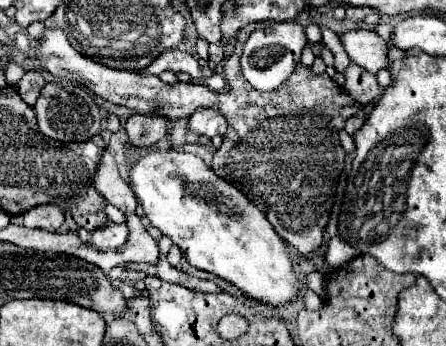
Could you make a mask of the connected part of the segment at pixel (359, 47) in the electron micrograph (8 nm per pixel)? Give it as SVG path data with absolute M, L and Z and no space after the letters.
M349 30L343 32L341 44L349 54L351 62L359 64L369 72L387 68L387 42L373 30Z

